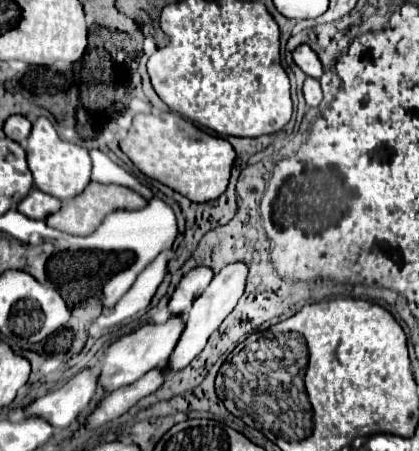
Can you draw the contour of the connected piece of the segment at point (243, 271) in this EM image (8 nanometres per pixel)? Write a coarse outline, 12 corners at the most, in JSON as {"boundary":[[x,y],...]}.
{"boundary":[[243,261],[225,265],[195,299],[173,351],[187,367],[235,309],[247,283]]}

